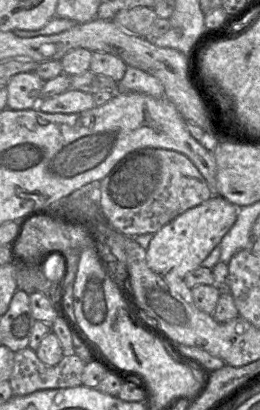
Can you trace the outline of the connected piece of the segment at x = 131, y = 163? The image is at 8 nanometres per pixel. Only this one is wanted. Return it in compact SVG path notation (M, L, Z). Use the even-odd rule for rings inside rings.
M144 148L125 156L100 180L99 209L112 228L134 237L155 234L188 209L202 204L211 197L212 192L207 181L187 156L174 150Z

